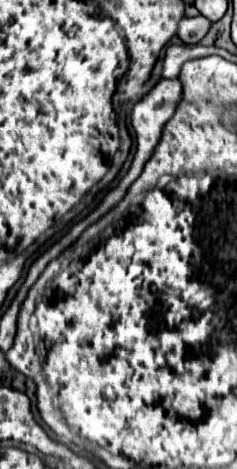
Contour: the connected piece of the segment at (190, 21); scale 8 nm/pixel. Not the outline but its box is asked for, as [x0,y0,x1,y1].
[176,16,210,44]

